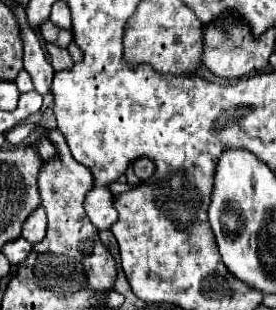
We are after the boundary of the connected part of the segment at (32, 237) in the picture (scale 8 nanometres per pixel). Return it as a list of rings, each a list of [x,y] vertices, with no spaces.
[[[39,207],[39,209],[33,211],[33,215],[29,215],[29,219],[25,221],[23,237],[25,237],[29,243],[39,243],[39,241],[45,239],[45,233],[47,233],[47,215],[45,215],[45,209]]]

